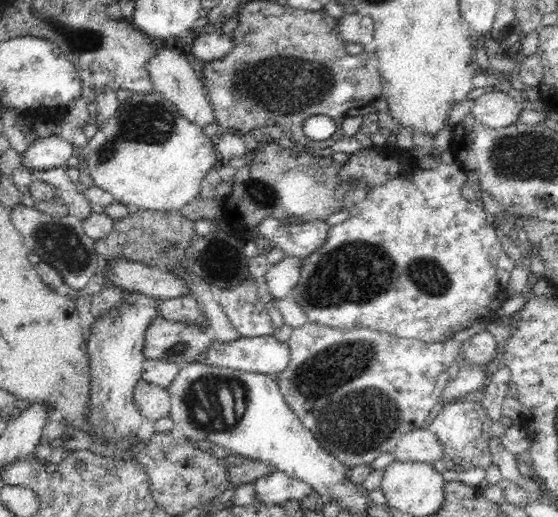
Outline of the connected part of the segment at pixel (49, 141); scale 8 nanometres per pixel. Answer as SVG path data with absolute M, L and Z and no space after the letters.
M54 133L45 139L38 138L34 140L28 149L22 153L21 165L30 171L66 167L73 162L73 156L74 150L72 150L72 142L68 142L60 135Z

